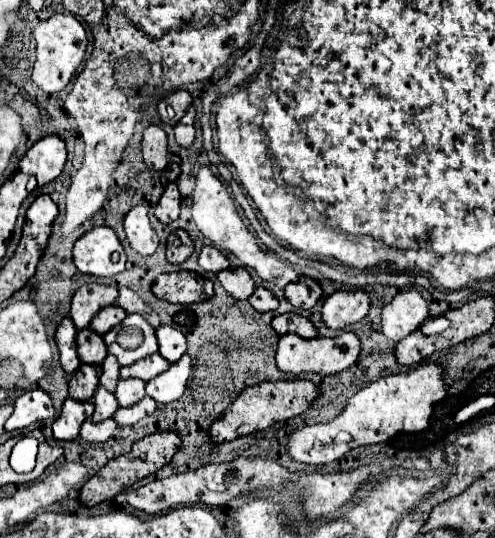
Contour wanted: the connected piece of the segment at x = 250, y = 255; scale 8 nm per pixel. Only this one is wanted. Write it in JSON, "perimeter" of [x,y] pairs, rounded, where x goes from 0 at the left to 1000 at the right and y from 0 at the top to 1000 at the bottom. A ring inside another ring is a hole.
{"perimeter":[[[408,309],[400,327],[396,327],[396,349],[388,361],[388,405],[400,420],[400,428],[440,461],[465,465],[493,494],[505,494],[509,502],[517,502],[517,509],[533,520],[554,520],[566,535],[574,535],[586,524],[598,524],[606,513],[598,502],[590,502],[586,494],[578,494],[566,480],[558,480],[549,468],[533,468],[533,461],[521,457],[517,439],[497,424],[497,416],[489,413],[461,353],[453,349],[453,342],[436,331],[436,323],[420,312]]]}

